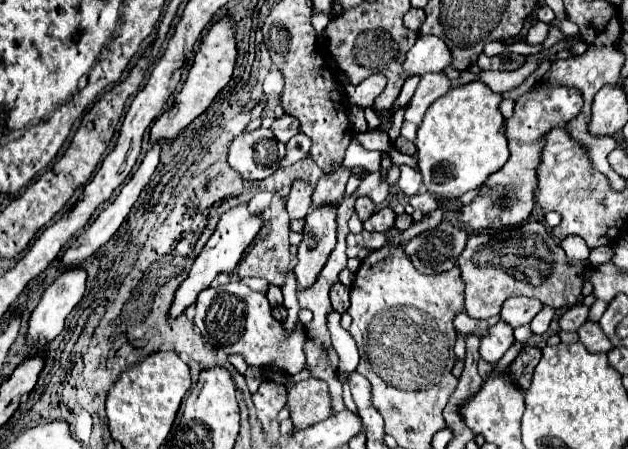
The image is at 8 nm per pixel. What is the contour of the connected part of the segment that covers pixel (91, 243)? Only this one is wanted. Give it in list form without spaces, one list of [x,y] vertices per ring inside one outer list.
[[[156,142],[156,144],[152,144],[150,146],[150,150],[146,152],[146,156],[144,156],[144,160],[142,160],[142,164],[138,166],[138,170],[134,172],[134,176],[126,182],[126,186],[120,190],[120,194],[114,198],[114,202],[110,202],[100,214],[98,214],[98,218],[72,242],[72,246],[64,252],[64,258],[62,258],[62,262],[66,262],[68,266],[78,266],[78,264],[82,264],[86,258],[90,258],[100,246],[104,246],[116,232],[118,232],[118,228],[120,228],[120,224],[126,220],[126,216],[128,216],[128,212],[132,210],[132,206],[134,206],[134,202],[138,200],[138,196],[140,196],[140,192],[142,192],[142,188],[148,184],[148,180],[150,180],[150,176],[152,176],[152,172],[156,170],[156,166],[158,166],[158,158],[160,158],[160,150],[162,150],[162,144],[160,142]]]

